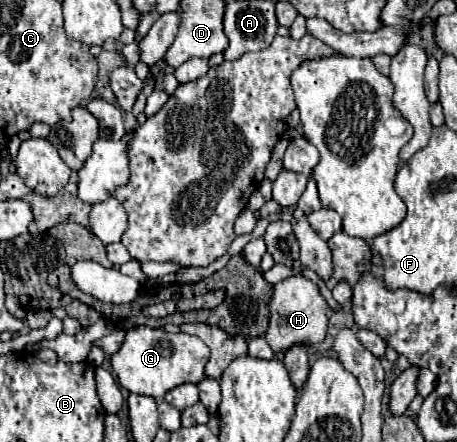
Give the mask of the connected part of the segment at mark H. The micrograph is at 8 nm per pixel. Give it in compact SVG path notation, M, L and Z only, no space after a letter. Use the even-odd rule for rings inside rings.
M291 275L273 287L273 299L269 303L269 329L265 341L273 351L285 351L293 345L321 343L327 335L327 303L321 297L317 285L305 277Z

